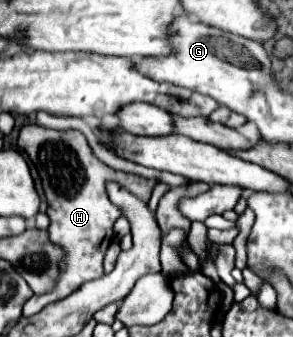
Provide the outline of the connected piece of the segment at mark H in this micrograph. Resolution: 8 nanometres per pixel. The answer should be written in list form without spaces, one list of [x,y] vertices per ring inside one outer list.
[[[34,123],[24,125],[18,137],[18,147],[28,153],[28,157],[32,159],[32,163],[36,165],[40,173],[42,187],[48,199],[48,217],[50,217],[48,235],[50,235],[50,241],[64,251],[58,263],[60,273],[54,281],[52,291],[34,295],[24,303],[22,317],[32,317],[40,309],[44,309],[48,303],[64,299],[66,295],[76,291],[82,283],[104,275],[102,259],[108,245],[114,239],[112,225],[122,215],[122,211],[118,211],[118,207],[114,207],[114,203],[110,203],[106,195],[106,189],[104,189],[106,179],[118,179],[118,183],[122,183],[124,187],[130,187],[130,191],[134,191],[136,195],[142,195],[142,199],[146,201],[150,199],[150,193],[156,181],[110,169],[94,155],[86,137],[74,129],[56,131],[56,129],[48,129]]]

